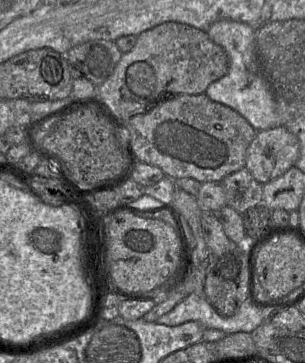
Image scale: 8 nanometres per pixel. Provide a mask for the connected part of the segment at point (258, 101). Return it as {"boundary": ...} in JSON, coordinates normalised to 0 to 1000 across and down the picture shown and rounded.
{"boundary":[[[731,52],[702,61],[675,88],[751,154],[744,204],[679,240],[679,267],[777,306],[839,361],[938,347],[911,314],[911,273],[843,176],[839,83],[807,63]]]}

